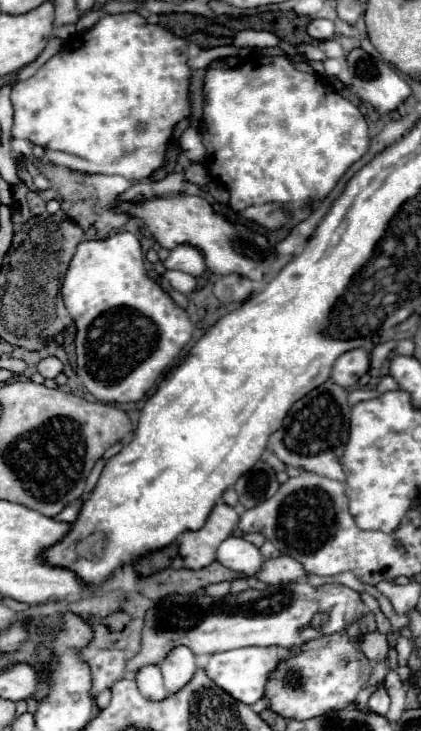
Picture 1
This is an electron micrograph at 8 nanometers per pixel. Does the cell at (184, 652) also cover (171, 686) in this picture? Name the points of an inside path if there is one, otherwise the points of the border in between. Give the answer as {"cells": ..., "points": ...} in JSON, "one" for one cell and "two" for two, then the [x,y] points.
{"cells":"one","points":[[182,670]]}

